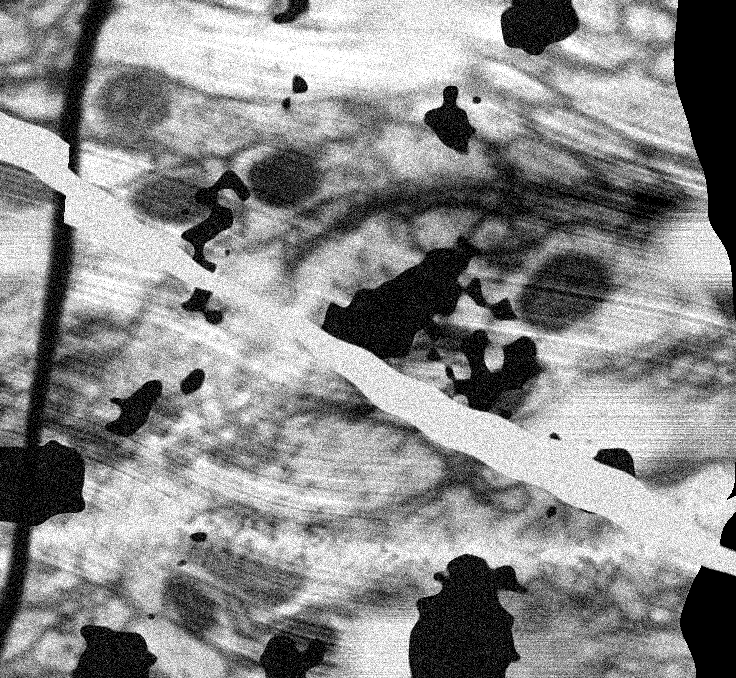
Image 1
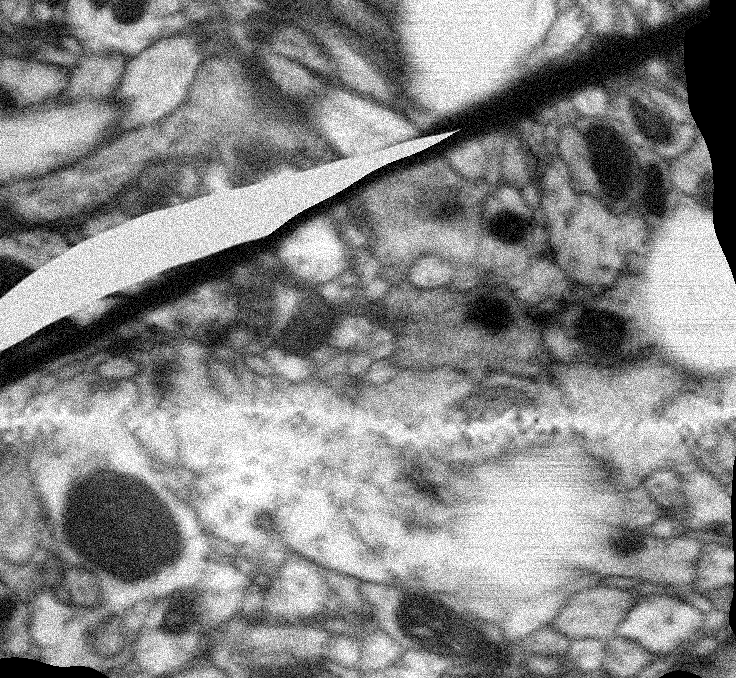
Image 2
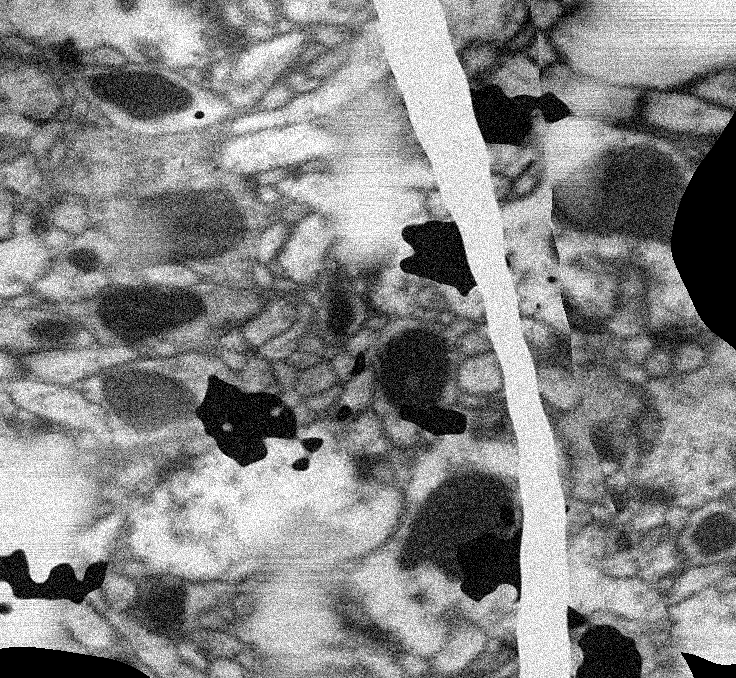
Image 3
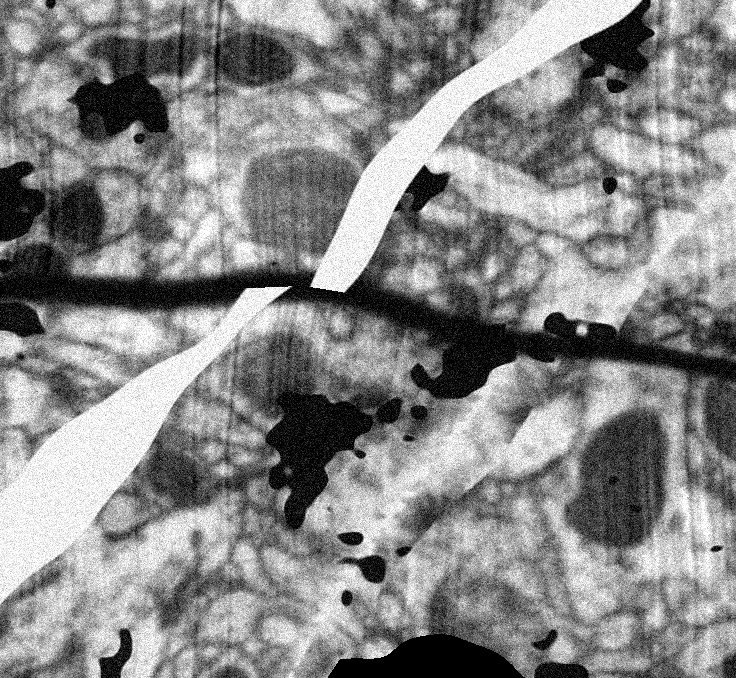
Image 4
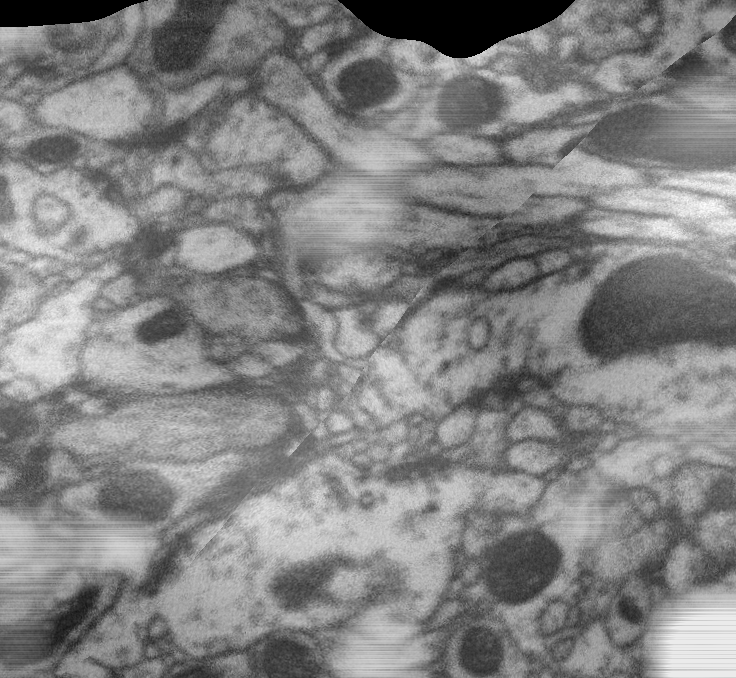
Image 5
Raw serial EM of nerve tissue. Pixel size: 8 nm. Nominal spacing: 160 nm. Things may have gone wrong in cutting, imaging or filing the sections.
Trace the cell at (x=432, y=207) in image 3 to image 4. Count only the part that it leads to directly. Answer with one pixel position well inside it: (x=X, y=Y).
(x=612, y=253)

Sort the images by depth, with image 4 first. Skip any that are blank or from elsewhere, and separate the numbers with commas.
4, 3, 2, 5, 1

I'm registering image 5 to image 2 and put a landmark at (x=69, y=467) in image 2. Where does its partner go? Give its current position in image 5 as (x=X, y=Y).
(x=558, y=520)

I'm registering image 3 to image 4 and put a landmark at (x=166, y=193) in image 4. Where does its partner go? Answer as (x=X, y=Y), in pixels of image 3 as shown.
(x=42, y=208)

